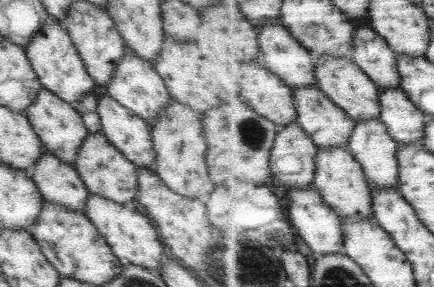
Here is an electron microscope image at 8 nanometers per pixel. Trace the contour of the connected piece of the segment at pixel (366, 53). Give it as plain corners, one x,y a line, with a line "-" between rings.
371,24
358,26
356,47
352,49
351,58
380,87
403,88
404,79
400,72
399,55

